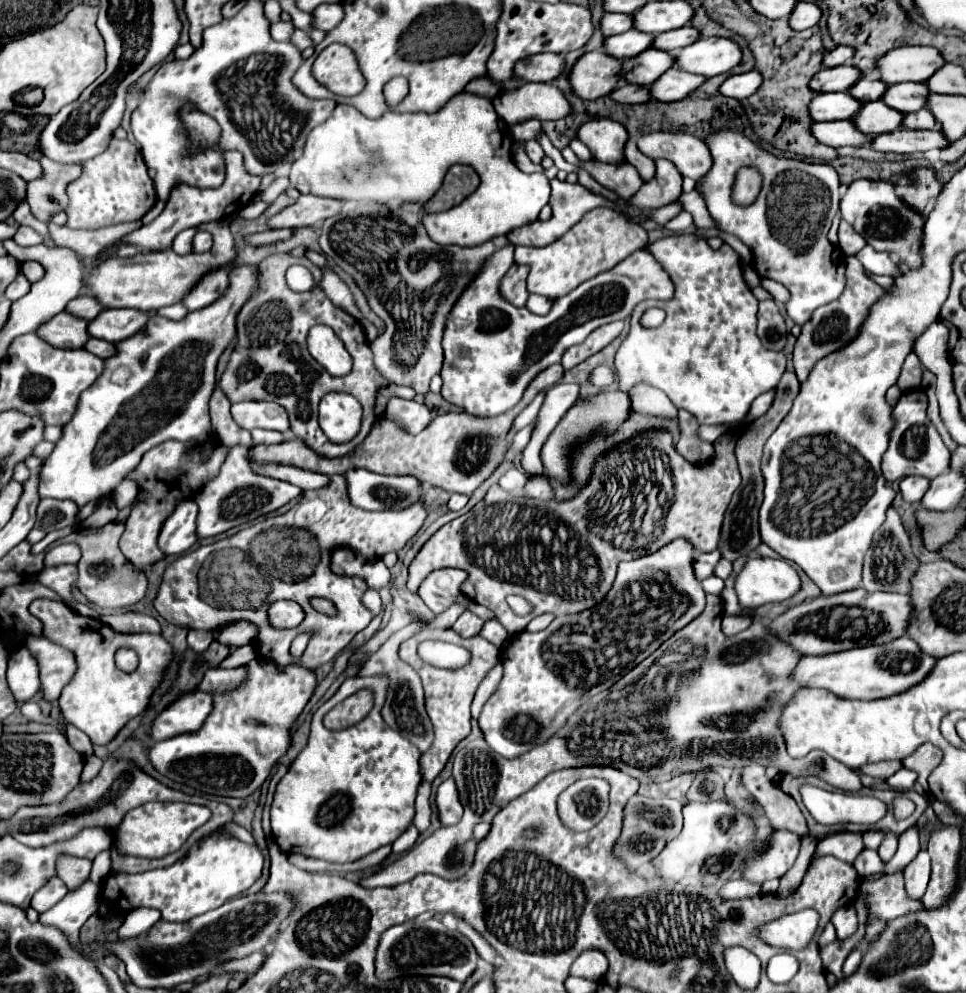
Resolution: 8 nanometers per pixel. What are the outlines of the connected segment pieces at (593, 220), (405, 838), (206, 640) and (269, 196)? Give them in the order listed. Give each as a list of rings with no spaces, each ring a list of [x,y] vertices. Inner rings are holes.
[[[599,207],[587,211],[577,225],[573,225],[565,235],[545,247],[525,247],[517,245],[514,249],[514,263],[528,265],[530,271],[527,277],[527,290],[557,299],[573,291],[579,283],[615,267],[627,255],[639,251],[647,245],[647,231],[641,225],[629,223],[619,213]]]
[[[411,823],[411,825],[407,827],[407,831],[403,831],[403,835],[393,843],[393,853],[403,853],[403,851],[407,851],[411,845],[415,845],[417,839],[419,839],[419,831],[417,831],[417,827]]]
[[[189,631],[189,637],[187,637],[189,647],[191,647],[197,655],[201,655],[201,653],[209,647],[211,641],[213,641],[213,633],[209,633],[209,631]]]
[[[279,177],[275,179],[263,193],[259,193],[259,199],[265,203],[271,203],[273,199],[277,199],[281,193],[285,193],[285,189],[289,187],[289,179],[287,177]]]

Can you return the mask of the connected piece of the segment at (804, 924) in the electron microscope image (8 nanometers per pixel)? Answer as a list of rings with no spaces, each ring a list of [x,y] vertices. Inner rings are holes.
[[[803,909],[797,913],[783,915],[781,919],[767,923],[763,929],[765,943],[783,947],[783,949],[803,949],[813,937],[817,927],[817,913],[813,909]]]

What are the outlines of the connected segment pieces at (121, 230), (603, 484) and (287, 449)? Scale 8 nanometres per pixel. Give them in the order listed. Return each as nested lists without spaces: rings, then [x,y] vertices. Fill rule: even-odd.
[[[141,220],[117,224],[97,230],[73,230],[49,223],[49,233],[59,247],[69,247],[77,255],[97,257],[107,247],[117,245],[125,235],[142,226]]]
[[[645,433],[635,437],[629,443],[619,445],[607,457],[603,457],[595,469],[589,485],[571,501],[533,501],[533,507],[523,507],[515,503],[511,493],[495,487],[473,507],[463,519],[455,519],[441,527],[417,553],[409,565],[409,583],[411,591],[419,589],[419,583],[433,571],[443,567],[457,567],[469,573],[469,581],[463,585],[463,593],[489,607],[495,617],[509,629],[509,633],[519,633],[527,627],[531,619],[543,613],[567,615],[579,613],[587,607],[593,607],[603,601],[605,593],[611,589],[617,563],[623,559],[637,559],[665,547],[675,539],[689,541],[695,551],[713,551],[717,549],[719,527],[723,523],[723,513],[731,501],[731,495],[741,485],[741,475],[733,455],[735,441],[731,435],[723,435],[715,441],[715,459],[705,467],[691,465],[673,449],[669,433]],[[651,509],[653,523],[647,523],[647,513]],[[507,595],[521,595],[531,605],[533,611],[525,617],[515,615],[507,605]]]
[[[623,321],[611,322],[609,325],[603,325],[603,327],[595,329],[595,331],[587,337],[587,341],[583,341],[581,345],[569,347],[569,349],[563,353],[561,360],[562,365],[560,363],[551,365],[547,367],[543,373],[539,373],[539,375],[527,385],[521,403],[517,403],[513,409],[509,409],[509,411],[497,415],[497,417],[479,419],[479,417],[473,417],[473,415],[467,415],[467,413],[445,413],[445,415],[437,415],[437,417],[429,423],[429,427],[423,429],[419,435],[403,433],[403,431],[397,429],[391,421],[381,419],[381,421],[371,429],[371,433],[367,435],[367,439],[363,439],[353,453],[343,455],[343,457],[335,457],[335,459],[319,457],[319,455],[313,455],[313,451],[311,451],[309,447],[303,447],[303,443],[299,443],[299,439],[289,439],[289,441],[279,443],[279,445],[257,445],[257,447],[251,447],[251,451],[249,451],[249,461],[251,461],[251,463],[259,463],[259,465],[269,465],[269,463],[275,463],[275,465],[291,465],[291,467],[299,467],[299,469],[305,469],[305,471],[323,473],[323,475],[329,475],[329,477],[331,477],[331,475],[341,475],[341,473],[345,473],[345,471],[349,471],[349,469],[367,469],[367,471],[379,473],[379,475],[413,475],[413,477],[417,477],[421,483],[427,481],[427,483],[431,483],[433,487],[445,489],[445,491],[449,491],[449,493],[465,493],[465,495],[471,495],[471,493],[495,471],[495,467],[505,459],[505,443],[507,443],[505,437],[507,437],[507,431],[509,431],[513,419],[533,401],[533,397],[535,397],[539,391],[543,391],[543,389],[547,389],[547,387],[558,383],[563,376],[564,370],[572,369],[579,363],[585,361],[587,357],[591,357],[591,355],[595,355],[597,351],[601,351],[605,345],[608,345],[615,338],[619,337],[619,333],[621,333],[623,329]],[[459,457],[463,457],[463,461],[459,461]],[[447,465],[453,465],[453,467],[459,465],[459,469],[449,469],[449,471],[445,473]],[[439,473],[445,473],[445,483],[439,483]]]

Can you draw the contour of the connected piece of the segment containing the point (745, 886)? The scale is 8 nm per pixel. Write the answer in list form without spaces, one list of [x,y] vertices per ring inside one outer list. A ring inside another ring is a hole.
[[[731,879],[723,887],[719,887],[719,895],[723,899],[739,899],[739,897],[747,897],[747,895],[759,895],[759,887],[761,885],[753,885],[753,883],[741,881],[741,879]]]

